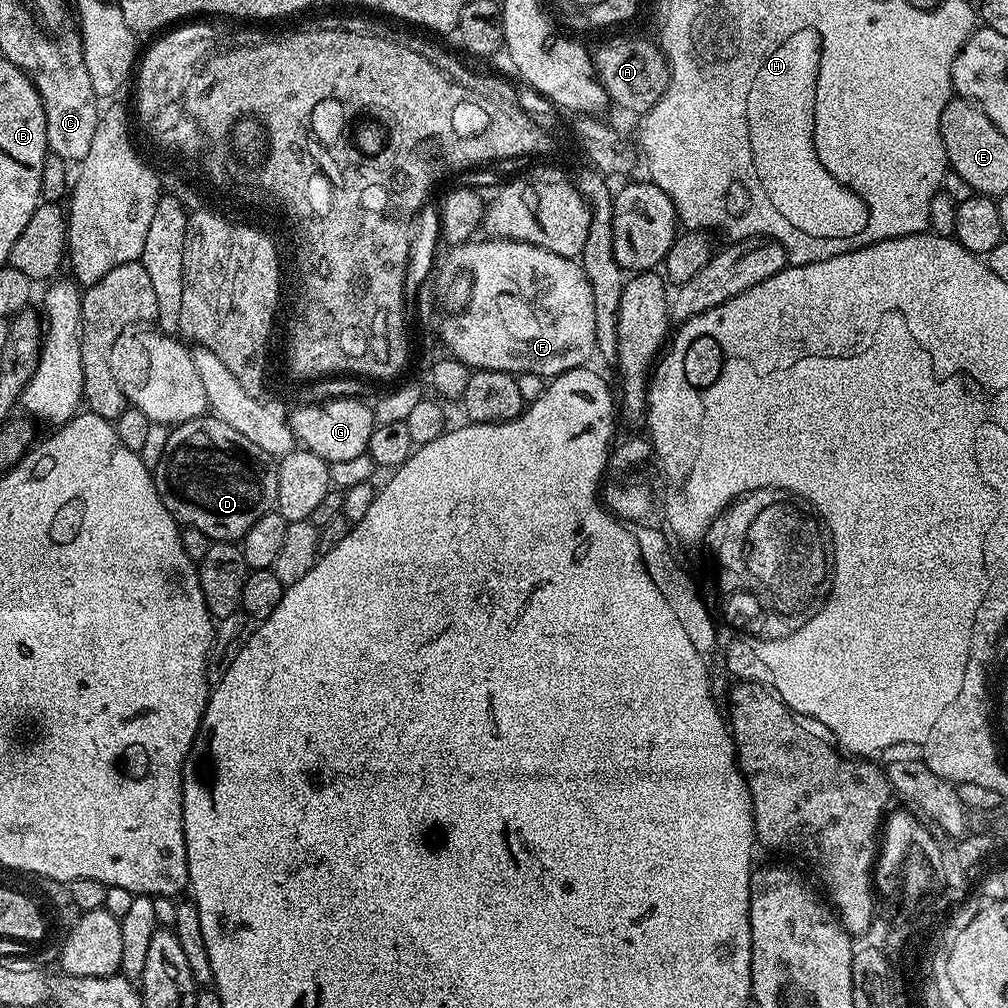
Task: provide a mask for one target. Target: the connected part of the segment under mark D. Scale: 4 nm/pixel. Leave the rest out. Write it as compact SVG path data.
M211 414L177 424L169 431L166 450L162 450L162 458L154 469L154 479L158 494L172 517L181 525L202 530L212 542L243 541L250 526L276 506L278 474L273 457L254 446L246 434L238 434L238 430L226 426L226 422Z

